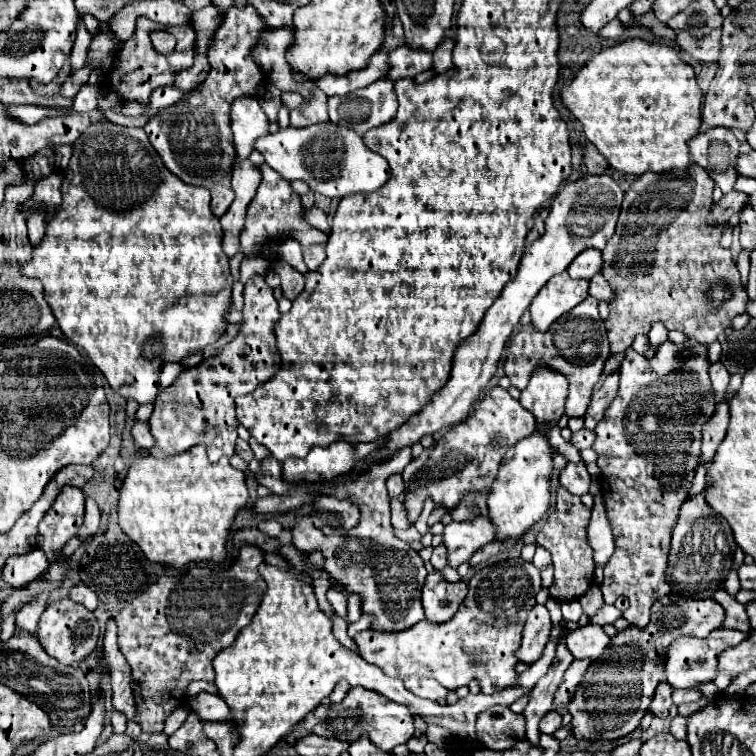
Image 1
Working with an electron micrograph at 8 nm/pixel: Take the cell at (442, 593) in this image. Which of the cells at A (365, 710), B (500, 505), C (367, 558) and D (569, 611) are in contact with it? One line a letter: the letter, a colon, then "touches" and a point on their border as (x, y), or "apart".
A: apart
B: apart
C: touches (421, 595)
D: apart

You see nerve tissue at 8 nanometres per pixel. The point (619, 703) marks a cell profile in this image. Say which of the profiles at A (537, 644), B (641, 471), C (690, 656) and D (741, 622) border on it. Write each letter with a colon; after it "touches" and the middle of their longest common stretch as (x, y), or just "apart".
A: apart
B: touches (649, 611)
C: touches (676, 638)
D: touches (721, 608)

